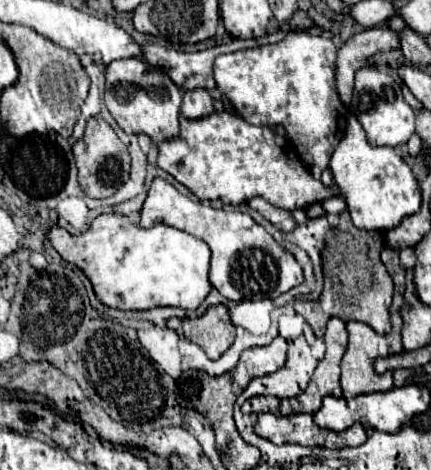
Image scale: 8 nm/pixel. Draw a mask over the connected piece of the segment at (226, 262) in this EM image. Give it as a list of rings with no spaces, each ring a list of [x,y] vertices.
[[[155,178],[141,210],[141,226],[151,228],[161,222],[203,238],[209,244],[213,252],[209,282],[229,300],[273,300],[305,282],[303,268],[295,256],[281,248],[275,238],[249,214],[222,204],[220,200],[195,201],[183,196],[167,180]]]

